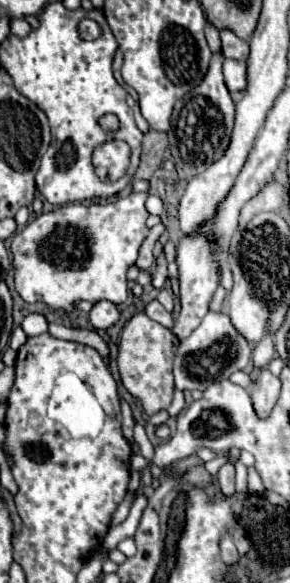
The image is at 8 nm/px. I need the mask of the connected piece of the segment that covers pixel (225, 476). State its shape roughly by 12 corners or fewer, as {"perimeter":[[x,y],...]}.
{"perimeter":[[225,463],[217,481],[225,495],[235,493],[235,467]]}

